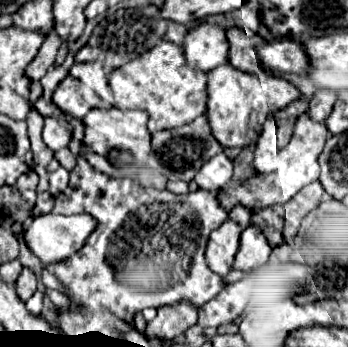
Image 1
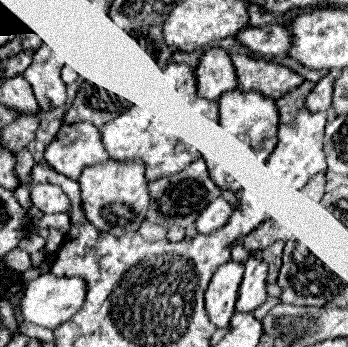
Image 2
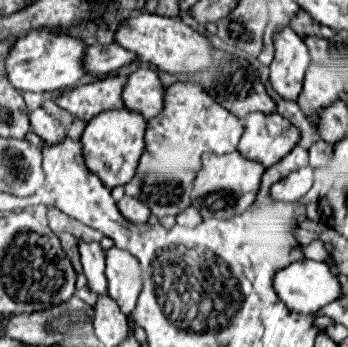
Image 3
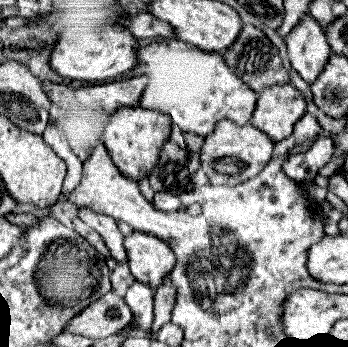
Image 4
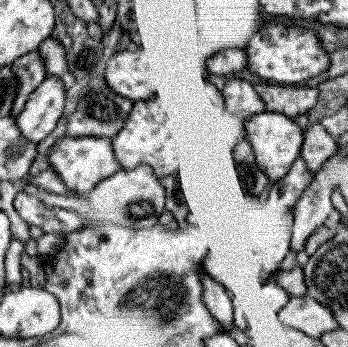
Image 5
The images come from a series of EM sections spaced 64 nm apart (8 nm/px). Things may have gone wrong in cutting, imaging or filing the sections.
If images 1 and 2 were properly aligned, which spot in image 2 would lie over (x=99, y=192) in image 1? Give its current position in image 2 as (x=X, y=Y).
(x=95, y=251)

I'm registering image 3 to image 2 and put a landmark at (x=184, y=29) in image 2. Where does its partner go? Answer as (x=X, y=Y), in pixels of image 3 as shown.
(x=180, y=50)

